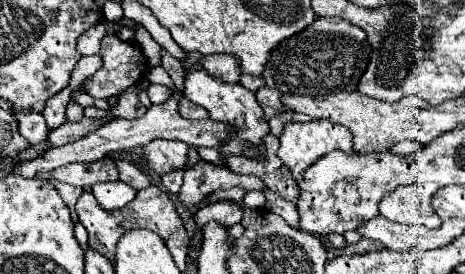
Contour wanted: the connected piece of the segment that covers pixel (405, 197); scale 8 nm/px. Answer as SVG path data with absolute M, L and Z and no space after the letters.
M437 184L399 186L383 196L379 202L379 214L399 224L439 228L441 218L431 210L431 198L435 192Z

